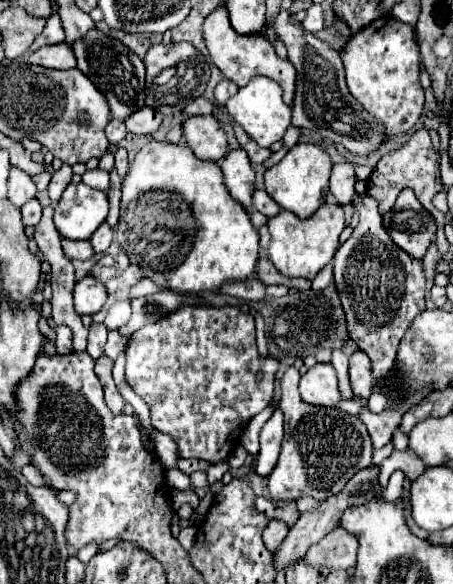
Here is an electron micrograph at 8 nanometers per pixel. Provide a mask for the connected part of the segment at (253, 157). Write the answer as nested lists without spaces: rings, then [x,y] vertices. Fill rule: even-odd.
[[[235,124],[235,136],[237,136],[237,140],[239,140],[241,148],[247,152],[249,160],[251,160],[251,162],[255,162],[255,164],[263,164],[263,162],[273,154],[273,152],[271,152],[271,148],[261,148],[259,144],[255,144],[239,124]]]

